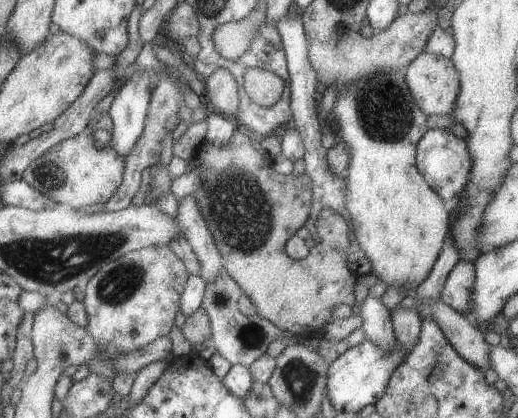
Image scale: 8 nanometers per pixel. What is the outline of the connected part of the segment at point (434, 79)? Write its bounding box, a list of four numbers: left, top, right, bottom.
[402,52,459,116]

